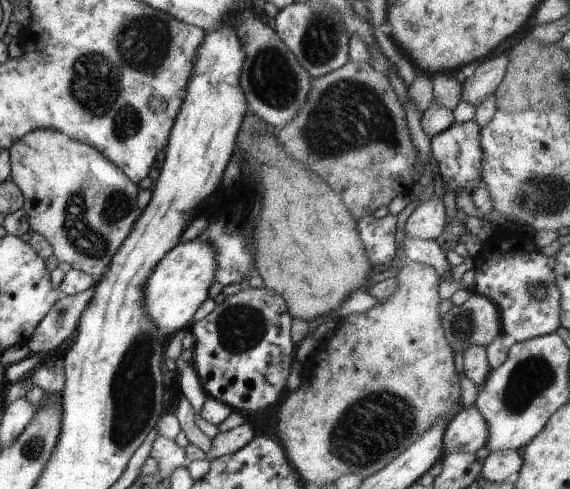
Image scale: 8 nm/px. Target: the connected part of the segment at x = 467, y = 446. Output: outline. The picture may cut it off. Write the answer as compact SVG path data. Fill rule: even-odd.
M473 404L467 408L461 407L448 420L441 439L442 456L450 453L475 453L487 441L487 423Z

